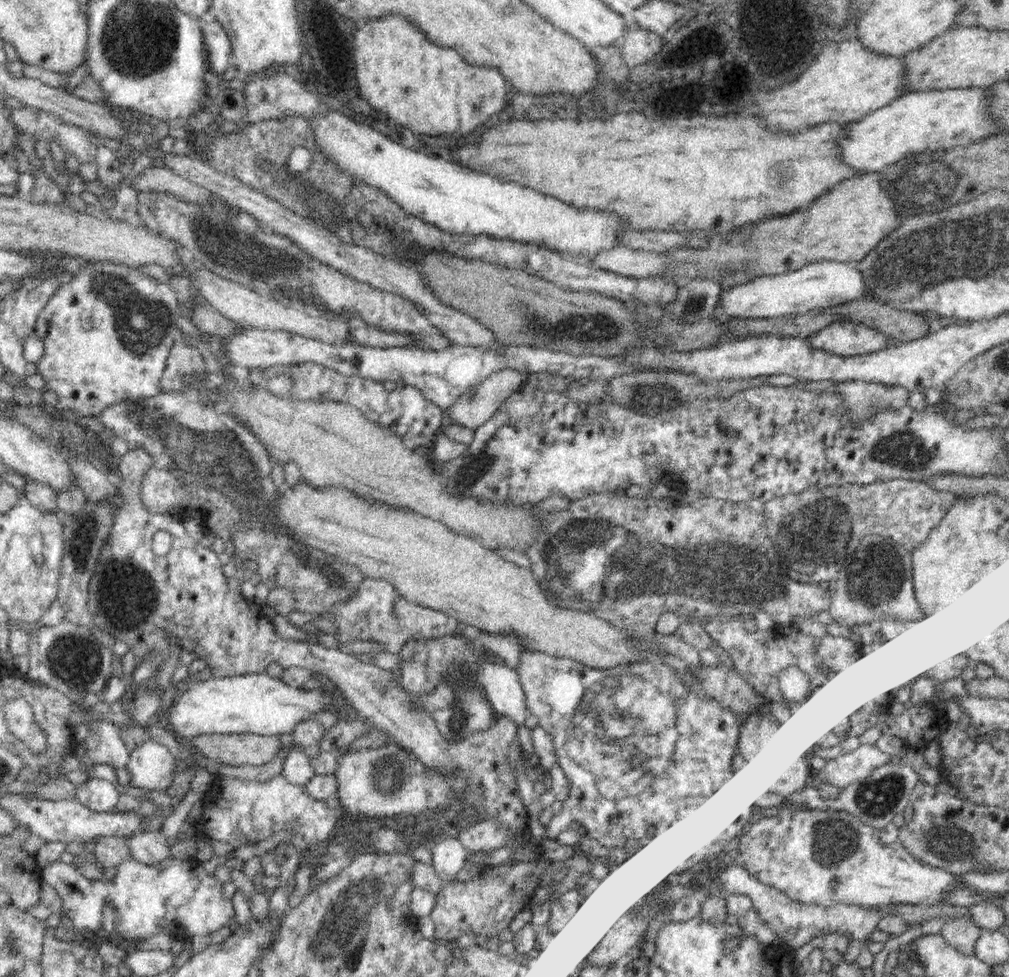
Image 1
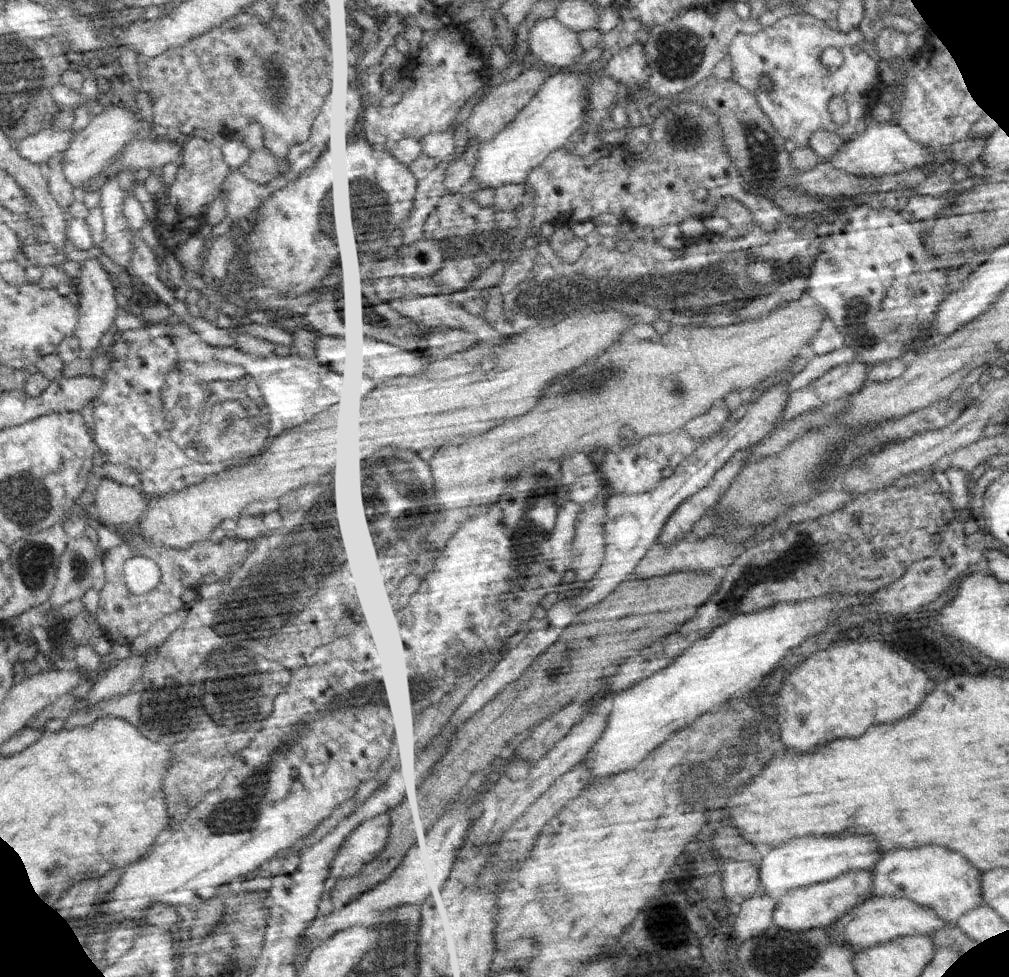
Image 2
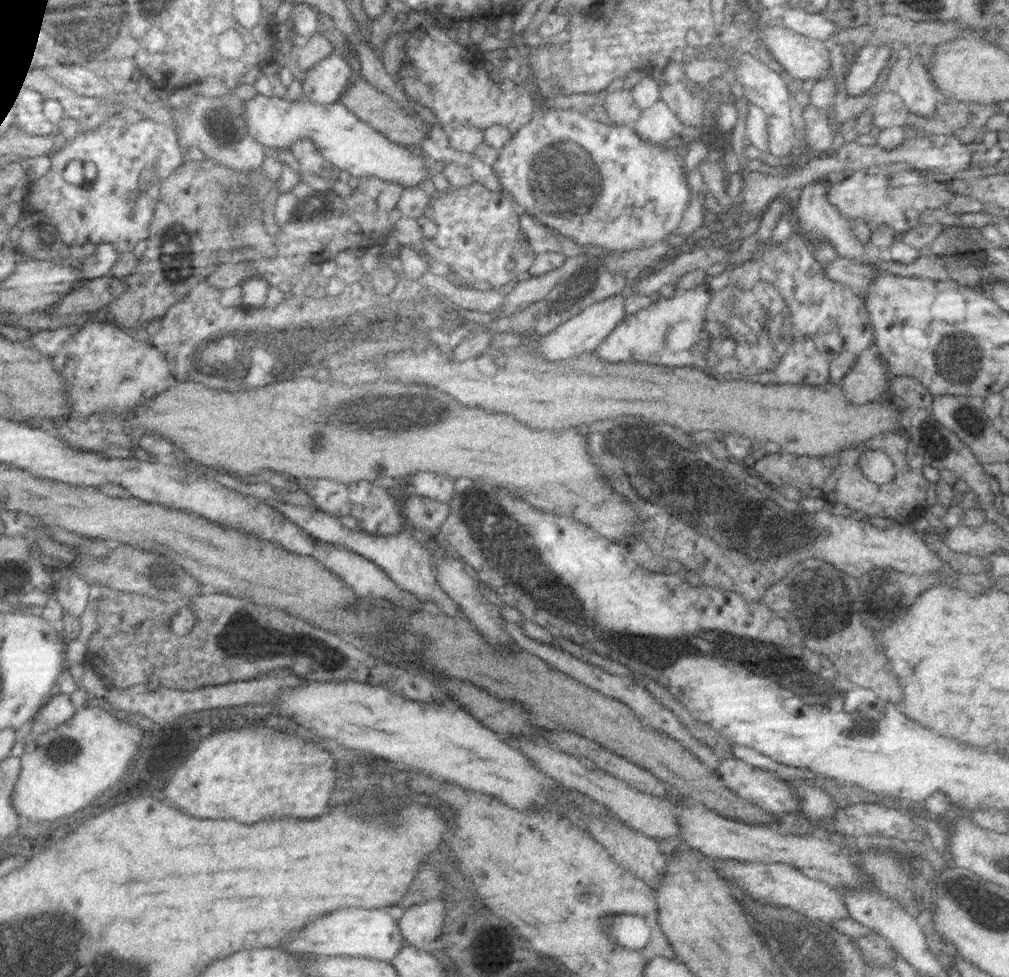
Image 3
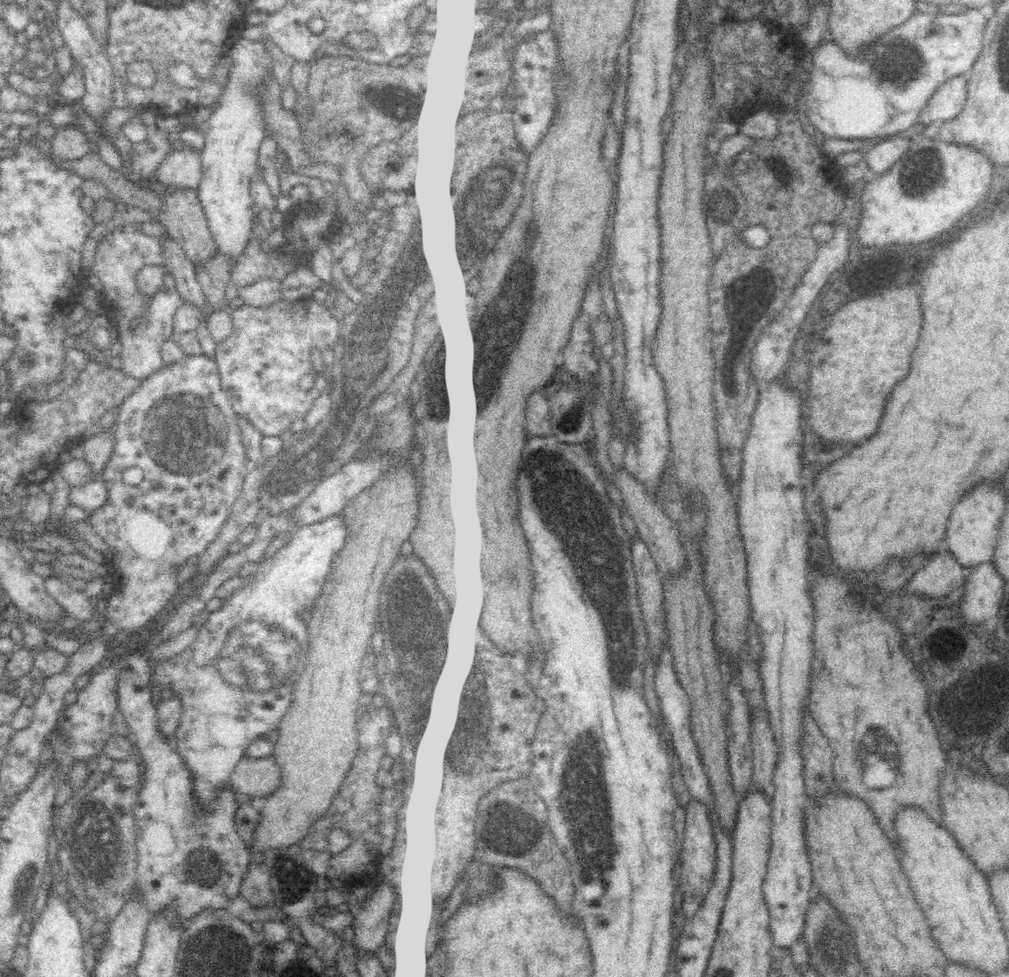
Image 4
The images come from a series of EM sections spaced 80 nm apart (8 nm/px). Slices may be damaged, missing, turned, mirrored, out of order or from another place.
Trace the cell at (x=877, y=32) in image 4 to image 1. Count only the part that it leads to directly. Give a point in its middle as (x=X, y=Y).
(x=49, y=29)

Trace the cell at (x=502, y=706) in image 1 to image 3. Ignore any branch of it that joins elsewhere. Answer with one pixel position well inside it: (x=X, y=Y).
(x=587, y=332)

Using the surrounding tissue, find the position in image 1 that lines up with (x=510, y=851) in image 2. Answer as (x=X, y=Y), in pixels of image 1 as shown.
(x=769, y=239)

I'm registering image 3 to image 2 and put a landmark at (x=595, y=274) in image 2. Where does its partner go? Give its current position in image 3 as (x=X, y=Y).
(x=363, y=309)

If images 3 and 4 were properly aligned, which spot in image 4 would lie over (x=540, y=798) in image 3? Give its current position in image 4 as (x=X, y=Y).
(x=791, y=634)

